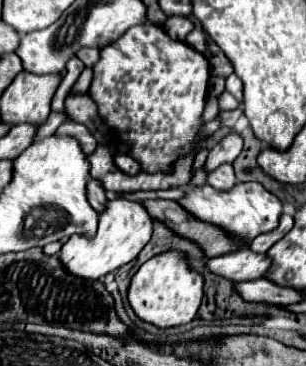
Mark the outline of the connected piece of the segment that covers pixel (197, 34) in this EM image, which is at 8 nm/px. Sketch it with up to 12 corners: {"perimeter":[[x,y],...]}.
{"perimeter":[[194,29],[186,39],[202,55],[210,49],[208,35]]}

